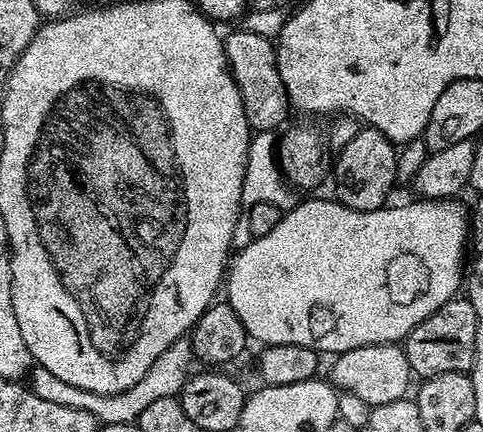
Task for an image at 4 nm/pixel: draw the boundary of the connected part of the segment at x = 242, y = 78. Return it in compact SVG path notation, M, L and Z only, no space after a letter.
M233 29L230 35L224 36L223 42L225 62L229 64L229 72L233 75L235 85L239 89L239 97L243 101L243 113L247 117L250 128L254 132L276 132L277 127L284 128L285 118L291 115L291 108L287 89L283 85L283 77L279 77L274 40L256 33Z

